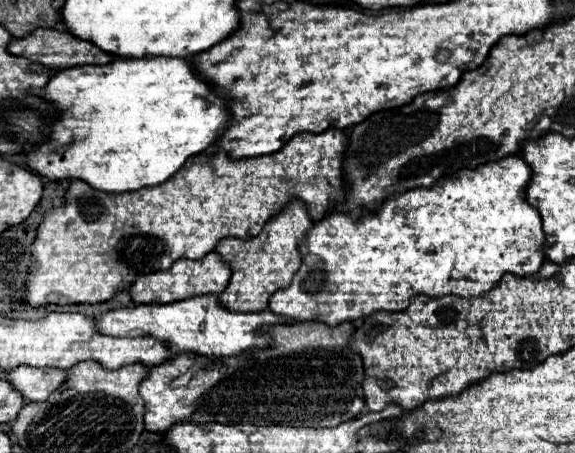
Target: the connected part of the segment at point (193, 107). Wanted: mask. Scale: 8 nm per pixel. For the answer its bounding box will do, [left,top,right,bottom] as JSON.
[22,58,230,192]

